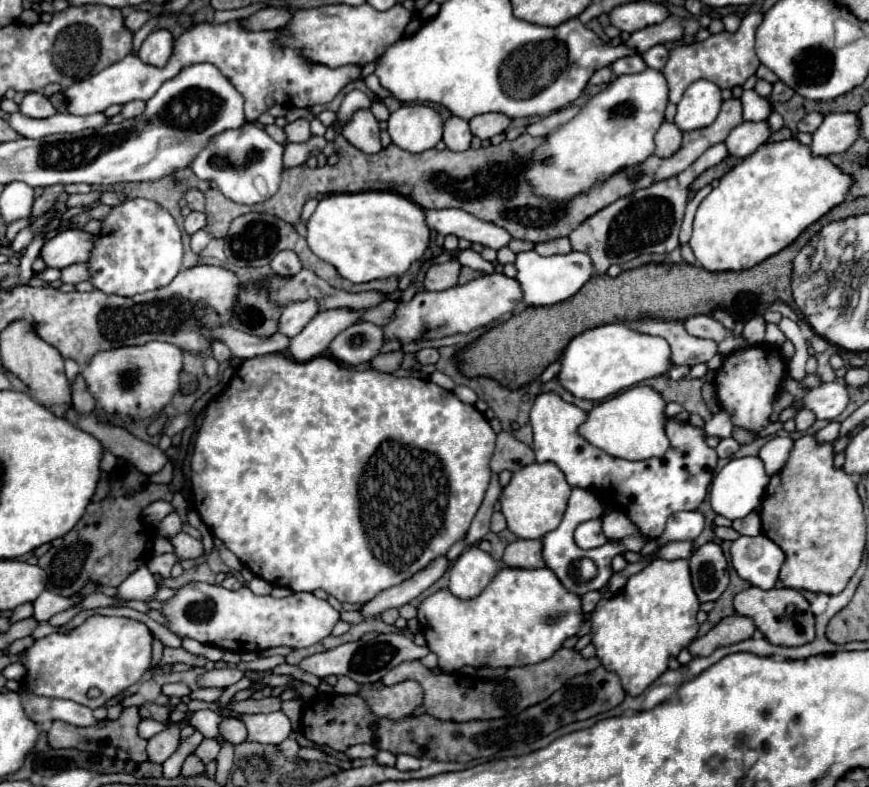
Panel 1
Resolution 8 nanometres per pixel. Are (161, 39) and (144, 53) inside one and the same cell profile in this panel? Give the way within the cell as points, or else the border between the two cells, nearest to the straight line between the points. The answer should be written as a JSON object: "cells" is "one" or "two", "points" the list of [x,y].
{"cells":"one","points":[[153,43]]}

